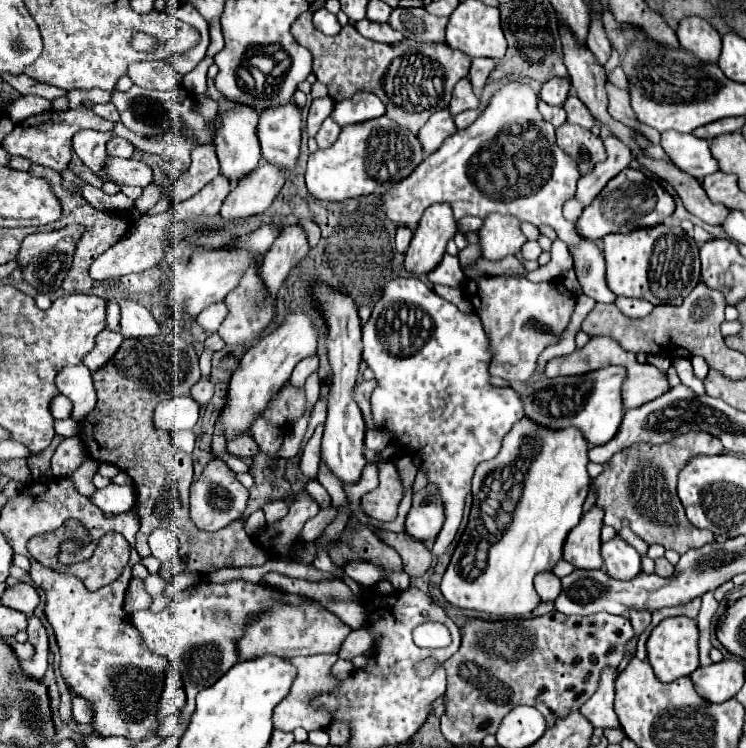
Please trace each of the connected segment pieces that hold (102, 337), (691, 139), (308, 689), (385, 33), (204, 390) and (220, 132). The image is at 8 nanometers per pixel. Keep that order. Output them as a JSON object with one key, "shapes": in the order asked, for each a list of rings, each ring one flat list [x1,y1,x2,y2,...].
{"shapes":[[[103,330,103,334,99,334,99,338,97,338,95,348,85,356,83,364,85,364,91,372,101,370,101,368,117,354,121,342,123,342,121,332,109,332,109,330]],[[667,130,661,134,661,146,683,172,695,176,697,180,719,170,719,164,711,154,711,142,703,138]],[[321,654,321,656,307,656,307,658,293,658,291,664,297,670,297,678,287,694,287,698,283,698,275,710,273,710,273,728,275,730,283,730,283,732,293,732,295,728,305,728,307,732,311,730,325,730,331,724,331,714,327,714,325,710,313,708,311,706,311,698,313,694,321,694,327,690,333,690,337,686,337,680,329,676,331,666,337,662,335,654]],[[367,18,355,22,355,28,361,36,375,40,375,42,383,42,383,44,395,44,403,40,403,34,393,30,389,24,377,24,377,22,369,22]],[[199,380,193,388,191,388,191,398,199,404,207,404,213,396,213,384,211,380]],[[235,104,231,110,227,110,227,114,223,114,217,122,215,122,215,146,217,146,217,158,221,164,221,174,231,182,237,184,239,178,245,178,247,174,251,174,251,170,257,170,259,160,261,160,261,150,259,150,259,142,257,142,257,120,259,114,243,104]]]}

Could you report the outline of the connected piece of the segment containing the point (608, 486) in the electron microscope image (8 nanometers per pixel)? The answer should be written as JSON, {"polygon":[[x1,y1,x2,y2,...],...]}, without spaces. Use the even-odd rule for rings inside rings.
{"polygon":[[687,432,659,446,637,442,635,446,621,450,611,458,609,468,593,480,597,490,597,504,605,510,603,524,613,526,619,532,621,522,627,520,629,528,647,544,661,544,679,554,685,554,689,548,699,548,705,542,713,542,711,530,699,530,687,520,677,496,677,476,691,458,713,456,721,452,723,444,719,438,707,432]]}

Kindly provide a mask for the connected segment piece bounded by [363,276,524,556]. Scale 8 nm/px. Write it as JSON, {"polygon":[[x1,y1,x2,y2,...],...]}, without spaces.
{"polygon":[[395,278,391,280,381,300,375,304,369,322,363,326,363,362,375,372,377,386,371,394,373,430,391,436,393,442,405,448,417,470,425,472,427,482,435,484,445,508,445,524,431,552,441,556,457,534,461,524,465,496,471,492,471,478,479,462,495,458,505,434,511,430,524,410,513,388,497,388,491,384,491,344,477,314,463,314,451,302,439,298,423,280]]}

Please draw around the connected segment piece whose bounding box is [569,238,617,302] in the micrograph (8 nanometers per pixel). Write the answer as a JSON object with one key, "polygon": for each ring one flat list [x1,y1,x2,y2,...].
{"polygon":[[581,238,579,244,569,246,569,254,575,262,575,274,583,288,583,294,587,294,595,302,615,302,617,296,611,294,605,280,603,252,591,240]]}

